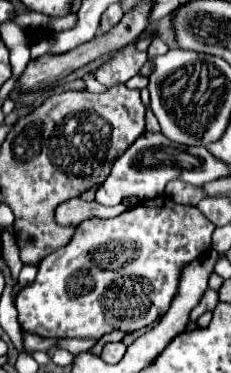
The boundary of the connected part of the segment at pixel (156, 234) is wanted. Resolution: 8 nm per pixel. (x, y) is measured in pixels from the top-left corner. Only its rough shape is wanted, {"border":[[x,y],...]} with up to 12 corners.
{"border":[[167,195],[79,223],[17,295],[25,333],[161,319],[215,225]]}

